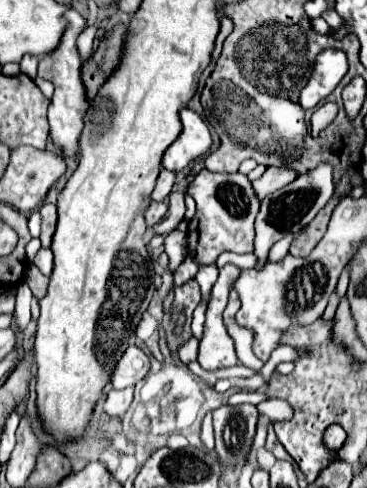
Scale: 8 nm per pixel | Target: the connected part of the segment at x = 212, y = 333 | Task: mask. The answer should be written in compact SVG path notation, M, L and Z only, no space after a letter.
M225 265L219 271L219 279L211 291L211 301L207 309L207 321L203 339L199 343L199 365L203 369L219 369L227 365L237 365L237 355L233 339L227 335L223 325L223 309L227 305L229 291L237 281L241 269L237 265Z

